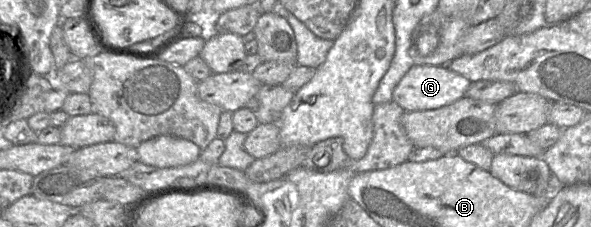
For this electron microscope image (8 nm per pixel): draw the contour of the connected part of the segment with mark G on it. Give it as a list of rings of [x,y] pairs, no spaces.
[[[413,65],[395,87],[392,101],[405,112],[434,110],[465,97],[470,84],[470,80],[450,70],[447,65]]]

